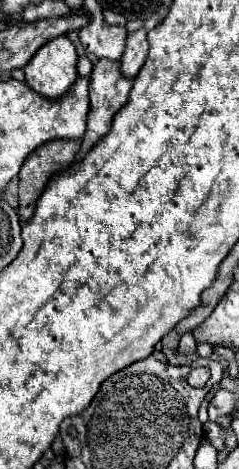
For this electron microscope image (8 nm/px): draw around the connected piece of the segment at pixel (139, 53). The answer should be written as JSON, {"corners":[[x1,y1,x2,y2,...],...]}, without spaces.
{"corners":[[138,29,134,33,128,33,128,43,126,51,120,59,120,71,128,77,134,79,140,67,144,65,148,55,148,41,146,41,146,29]]}

